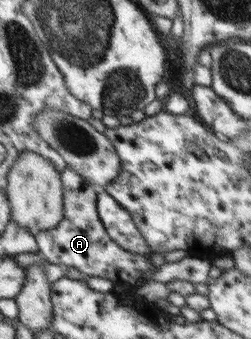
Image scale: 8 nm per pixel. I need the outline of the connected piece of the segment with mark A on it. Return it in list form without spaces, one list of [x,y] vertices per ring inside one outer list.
[[[66,166],[61,171],[63,185],[63,215],[58,225],[52,229],[40,230],[35,235],[38,253],[50,264],[75,267],[88,276],[104,277],[114,283],[140,288],[154,279],[155,270],[148,256],[134,254],[122,249],[105,230],[97,211],[98,190],[86,182],[80,174]]]

